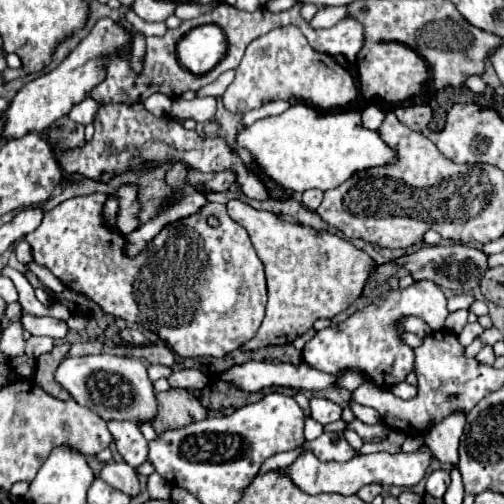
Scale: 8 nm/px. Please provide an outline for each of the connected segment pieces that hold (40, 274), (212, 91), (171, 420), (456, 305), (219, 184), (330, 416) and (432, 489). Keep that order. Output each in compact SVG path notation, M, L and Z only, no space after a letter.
M30 262L28 272L32 272L48 290L52 290L52 292L62 292L64 290L64 284L48 268L44 268L44 266L36 264L36 262Z
M228 70L228 72L224 72L218 80L214 80L212 84L200 88L200 90L196 92L196 96L198 96L198 98L204 98L204 96L222 96L224 90L228 88L228 84L230 84L232 80L234 80L234 72Z
M172 388L168 392L158 394L158 416L154 418L152 426L158 434L164 434L168 430L186 426L188 422L204 420L206 416L208 410L202 408L202 404L192 392Z
M458 294L458 296L452 296L452 298L448 300L448 310L450 310L450 312L456 312L456 310L460 310L460 308L468 310L468 308L472 306L472 302L474 302L474 296L470 296L470 294Z
M218 172L214 174L214 178L206 184L202 184L200 188L196 186L198 192L226 192L230 188L230 184L234 184L234 172Z
M312 398L310 410L312 410L312 418L320 424L336 422L342 418L342 408L330 400L324 400L324 398Z
M436 470L428 476L428 482L426 482L426 492L434 498L442 498L446 488L450 484L450 476L446 470Z

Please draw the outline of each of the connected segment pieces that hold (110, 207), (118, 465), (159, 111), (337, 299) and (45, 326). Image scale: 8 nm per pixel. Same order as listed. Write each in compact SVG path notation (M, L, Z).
M108 196L108 202L104 204L104 222L108 222L108 226L112 226L112 230L118 230L116 214L118 214L118 202L114 196Z
M110 462L104 464L100 478L110 484L112 488L124 492L126 496L134 498L140 494L140 482L138 482L138 474L132 466L128 466L126 462Z
M152 94L150 98L144 100L144 106L146 106L146 110L152 112L154 116L170 116L172 98L168 98L166 94Z
M240 200L228 202L228 214L248 230L254 250L266 268L266 316L256 336L242 346L244 350L290 344L296 336L310 330L318 318L334 318L362 294L374 262L348 240L284 222L276 214L254 210Z
M24 314L22 324L32 336L50 336L54 340L60 340L68 334L66 322L56 320L56 318L34 318L30 314Z

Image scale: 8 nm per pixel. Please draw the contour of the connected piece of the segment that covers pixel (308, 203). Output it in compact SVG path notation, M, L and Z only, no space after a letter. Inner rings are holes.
M306 190L302 194L302 204L306 208L310 208L310 210L316 210L320 206L320 202L322 202L322 194L324 194L322 190Z

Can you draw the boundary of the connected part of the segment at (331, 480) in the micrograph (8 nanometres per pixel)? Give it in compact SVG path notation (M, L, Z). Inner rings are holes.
M422 446L420 452L414 452L414 454L406 454L406 452L400 452L400 454L386 454L386 452L362 454L362 456L356 456L352 460L344 462L344 464L342 462L320 462L312 454L312 450L304 450L290 466L282 468L280 474L288 476L292 480L292 484L298 486L306 494L322 494L322 492L332 494L334 492L334 494L350 496L350 494L356 494L366 484L382 484L382 486L394 484L394 486L410 488L424 478L430 460L432 460L432 456L426 446Z

